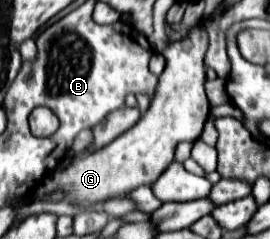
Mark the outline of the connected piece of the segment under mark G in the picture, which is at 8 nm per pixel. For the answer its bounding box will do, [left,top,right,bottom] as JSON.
[36,25,208,207]

